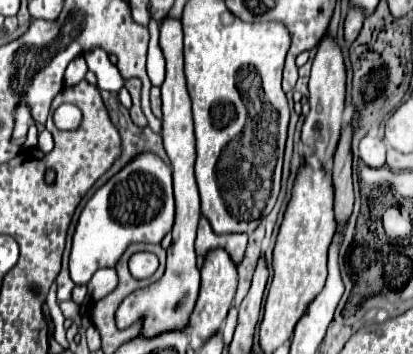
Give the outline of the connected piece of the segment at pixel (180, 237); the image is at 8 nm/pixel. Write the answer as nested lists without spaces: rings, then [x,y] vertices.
[[[165,17],[159,25],[159,47],[165,57],[165,81],[161,85],[161,99],[163,99],[163,125],[161,137],[167,157],[173,167],[173,193],[175,193],[175,225],[171,229],[173,241],[167,249],[167,269],[159,281],[153,285],[133,291],[123,299],[117,309],[117,327],[127,329],[137,321],[143,321],[139,335],[141,337],[155,337],[169,331],[183,331],[189,327],[189,317],[193,313],[197,295],[199,295],[199,269],[195,259],[195,231],[199,221],[199,191],[195,181],[195,135],[193,135],[193,115],[191,115],[191,99],[185,87],[183,75],[183,31],[181,19]]]

